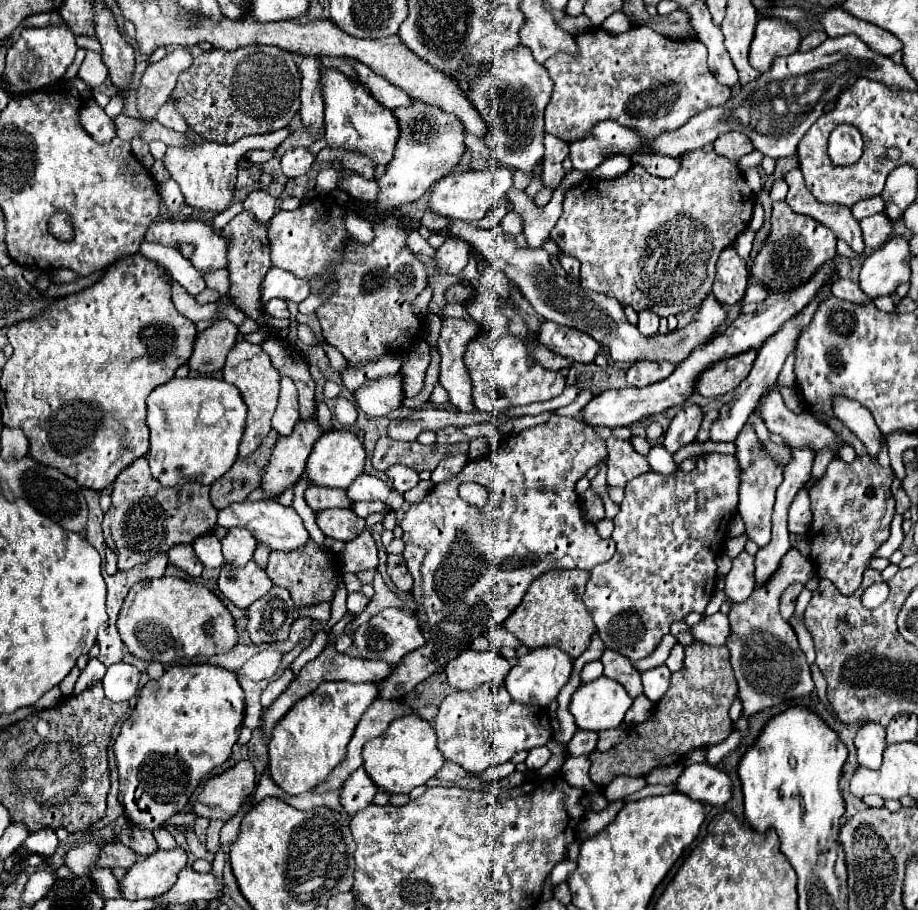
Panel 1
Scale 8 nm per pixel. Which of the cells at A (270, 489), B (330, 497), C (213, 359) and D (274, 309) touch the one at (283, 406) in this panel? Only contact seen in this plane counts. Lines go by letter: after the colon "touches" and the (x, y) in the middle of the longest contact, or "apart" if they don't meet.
A: touches (292, 431)
B: apart
C: apart
D: apart

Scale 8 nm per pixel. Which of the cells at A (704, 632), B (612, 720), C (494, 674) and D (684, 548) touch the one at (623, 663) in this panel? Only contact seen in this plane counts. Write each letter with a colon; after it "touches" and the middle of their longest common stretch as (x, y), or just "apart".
A: apart
B: touches (620, 684)
C: apart
D: touches (620, 654)

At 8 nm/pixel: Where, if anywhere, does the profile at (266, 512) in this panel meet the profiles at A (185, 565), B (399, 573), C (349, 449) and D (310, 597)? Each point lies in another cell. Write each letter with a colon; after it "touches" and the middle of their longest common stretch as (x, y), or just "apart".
A: apart
B: apart
C: apart
D: touches (292, 551)

